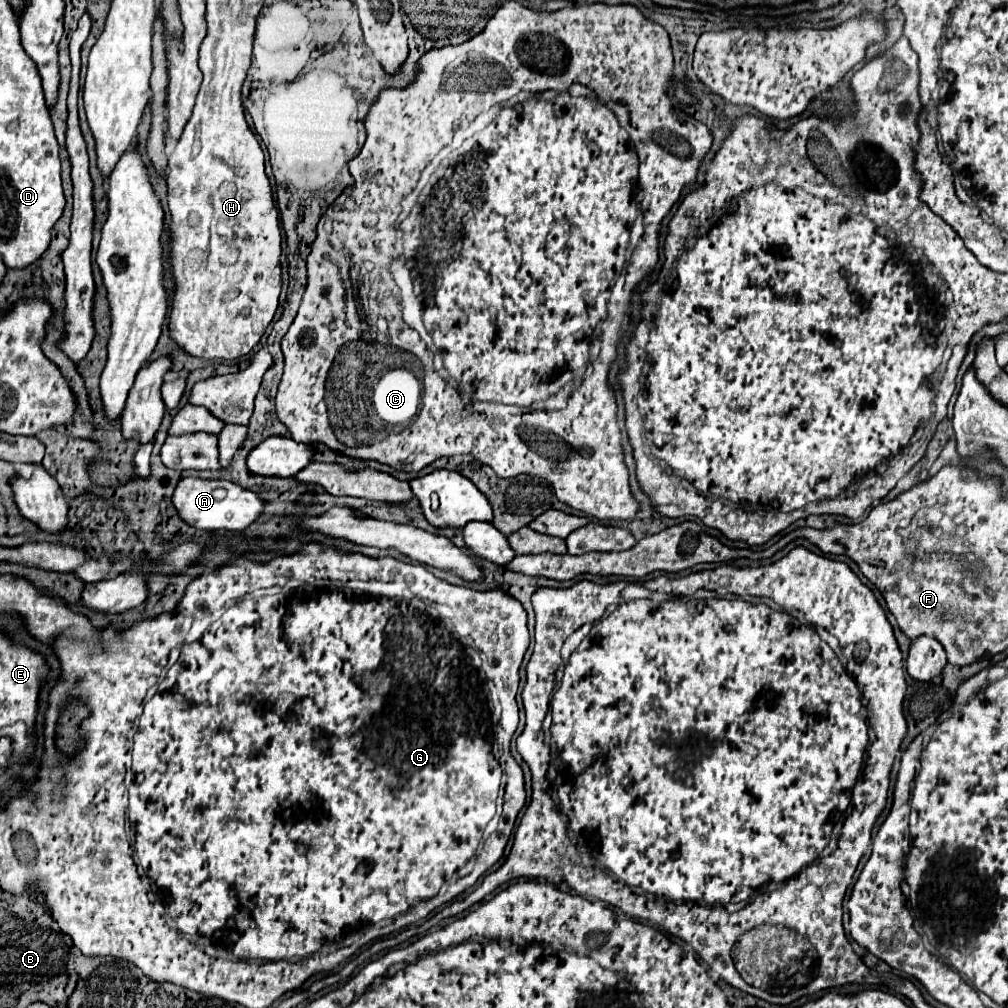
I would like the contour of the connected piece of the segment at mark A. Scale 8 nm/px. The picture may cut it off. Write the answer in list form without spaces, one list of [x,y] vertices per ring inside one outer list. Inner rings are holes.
[[[183,477],[173,491],[171,503],[187,525],[203,531],[243,531],[263,513],[263,501],[257,493],[227,479]]]

